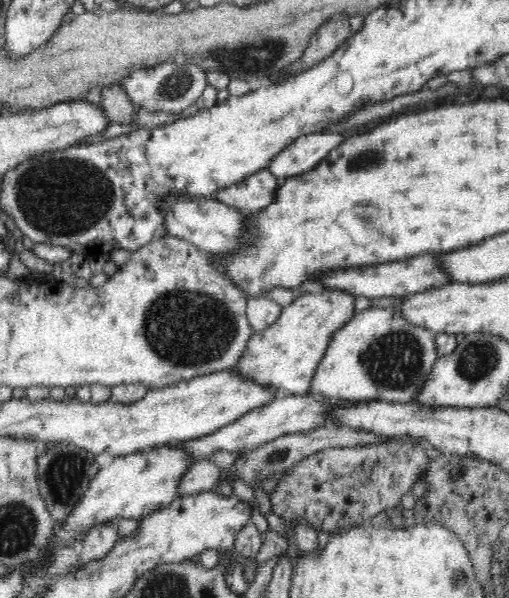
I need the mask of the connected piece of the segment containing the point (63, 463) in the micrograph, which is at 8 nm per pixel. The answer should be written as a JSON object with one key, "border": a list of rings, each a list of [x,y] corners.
{"border":[[[64,445],[55,451],[37,450],[37,483],[40,495],[46,501],[47,509],[54,521],[59,524],[67,521],[73,507],[83,499],[89,483],[99,471],[100,466],[95,454],[80,449],[78,446]]]}

